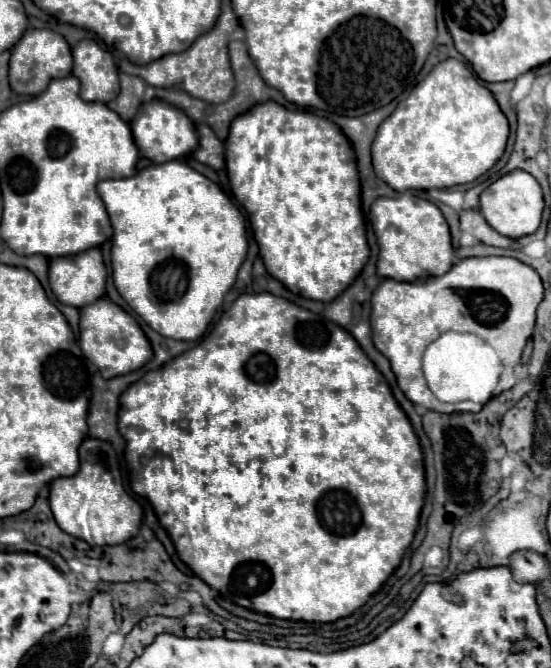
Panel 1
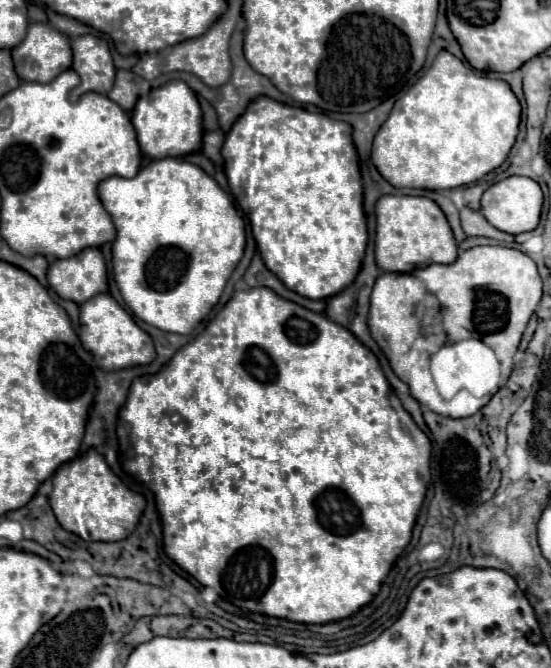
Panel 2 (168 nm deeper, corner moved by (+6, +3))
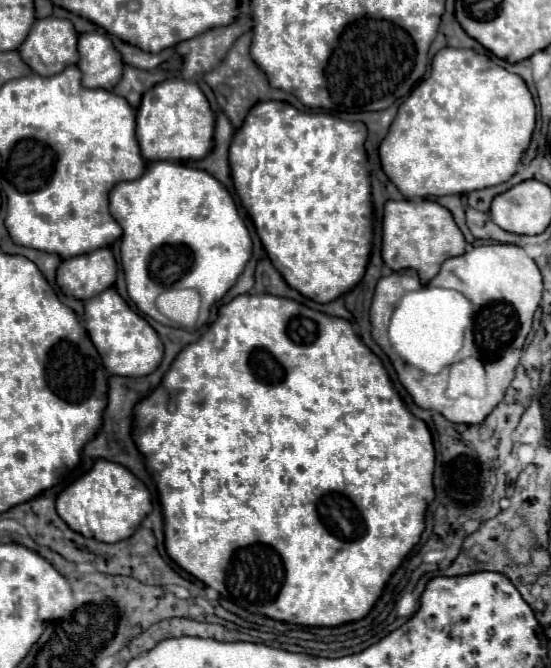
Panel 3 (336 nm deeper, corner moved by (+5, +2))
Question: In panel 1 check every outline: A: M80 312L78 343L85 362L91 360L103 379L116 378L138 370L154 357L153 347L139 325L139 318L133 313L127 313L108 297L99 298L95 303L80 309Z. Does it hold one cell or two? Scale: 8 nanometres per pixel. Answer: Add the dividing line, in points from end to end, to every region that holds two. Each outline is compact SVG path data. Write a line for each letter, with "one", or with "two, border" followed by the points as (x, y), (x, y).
A: one

